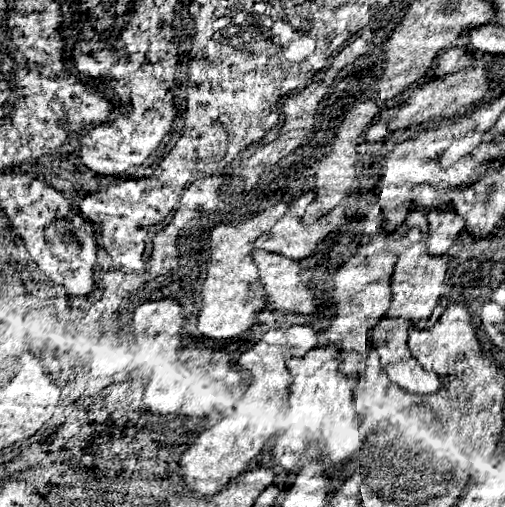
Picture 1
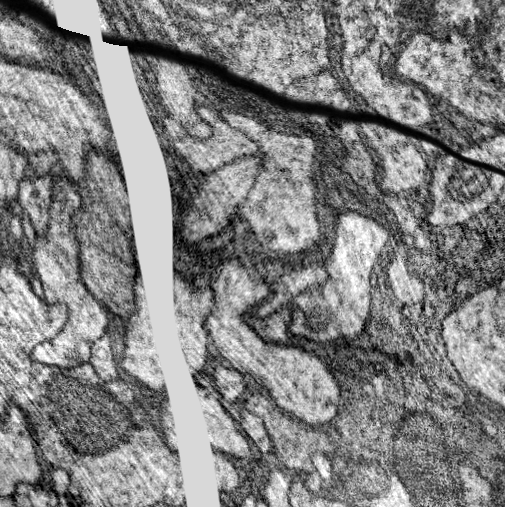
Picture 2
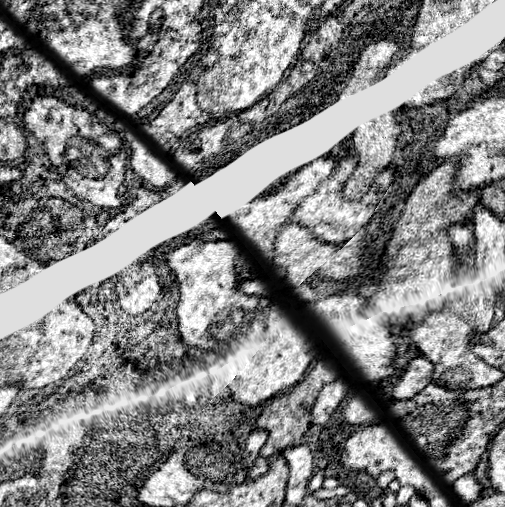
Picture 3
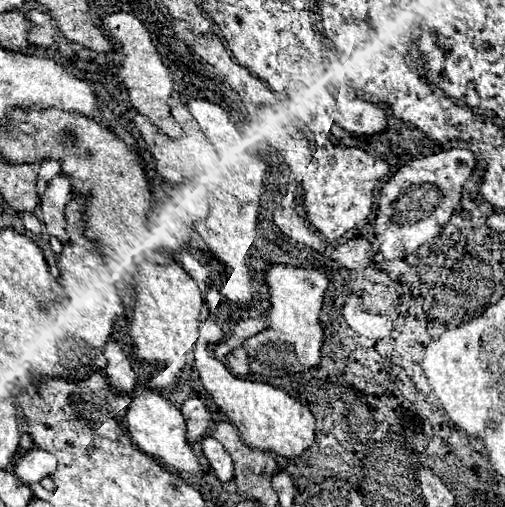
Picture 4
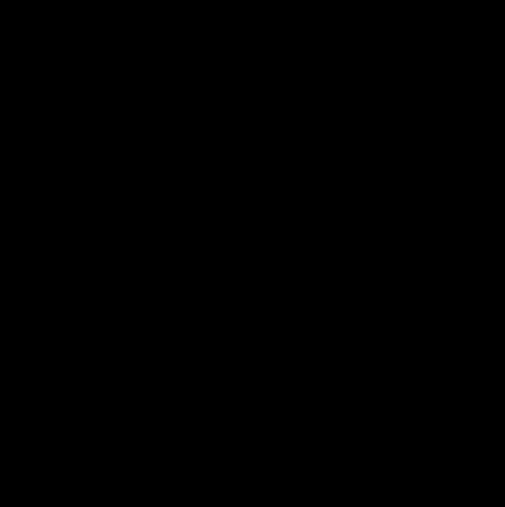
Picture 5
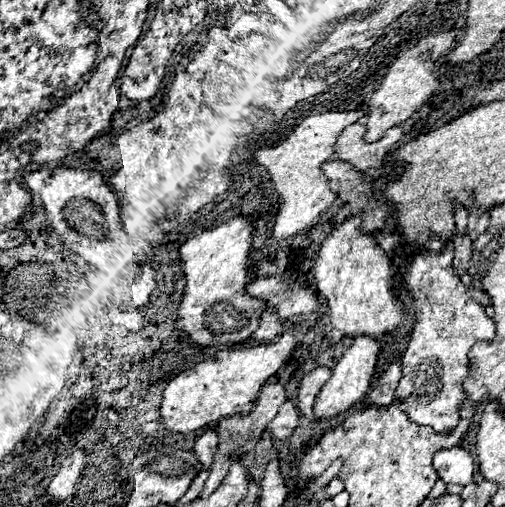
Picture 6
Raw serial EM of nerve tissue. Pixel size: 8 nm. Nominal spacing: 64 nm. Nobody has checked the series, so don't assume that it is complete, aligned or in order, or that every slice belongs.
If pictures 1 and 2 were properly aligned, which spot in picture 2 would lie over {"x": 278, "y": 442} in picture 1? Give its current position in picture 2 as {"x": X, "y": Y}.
{"x": 246, "y": 376}

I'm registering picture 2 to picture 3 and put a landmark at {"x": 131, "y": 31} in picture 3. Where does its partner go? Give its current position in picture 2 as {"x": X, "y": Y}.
{"x": 391, "y": 46}

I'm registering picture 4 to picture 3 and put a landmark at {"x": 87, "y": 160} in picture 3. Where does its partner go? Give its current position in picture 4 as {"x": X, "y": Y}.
{"x": 425, "y": 203}

